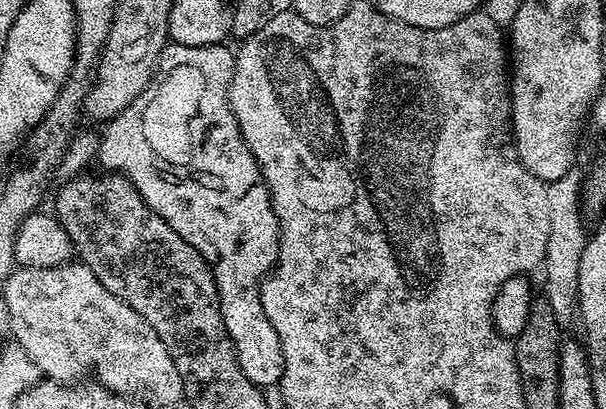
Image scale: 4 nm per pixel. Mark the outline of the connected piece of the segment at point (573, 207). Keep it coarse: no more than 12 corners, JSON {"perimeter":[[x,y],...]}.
{"perimeter":[[580,180],[549,185],[544,298],[575,323],[580,258],[588,239]]}

